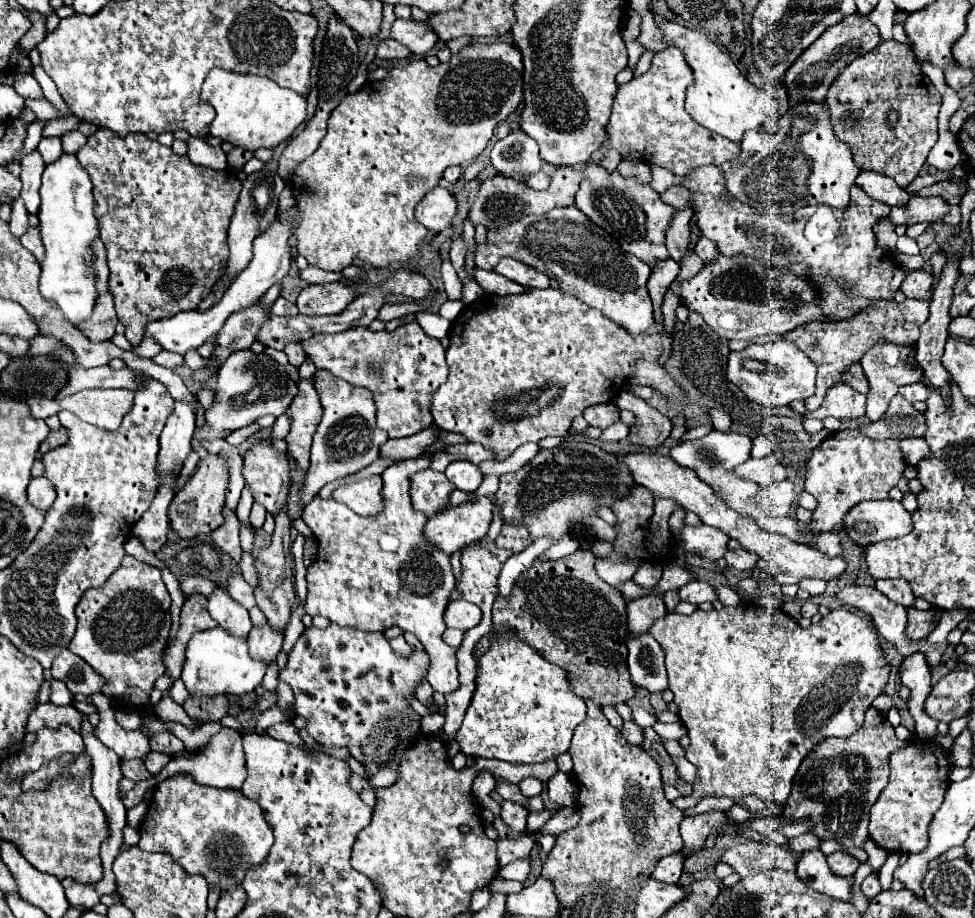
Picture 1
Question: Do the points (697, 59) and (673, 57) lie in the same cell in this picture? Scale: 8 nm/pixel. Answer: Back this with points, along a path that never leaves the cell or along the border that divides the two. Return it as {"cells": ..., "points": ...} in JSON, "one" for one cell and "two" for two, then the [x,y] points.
{"cells":"two","points":[[670,45],[676,46],[683,51],[687,64],[693,69],[695,83],[688,87],[684,103],[685,110],[689,113]]}

